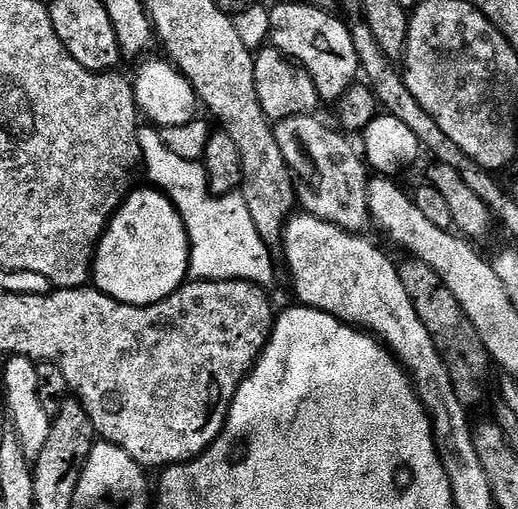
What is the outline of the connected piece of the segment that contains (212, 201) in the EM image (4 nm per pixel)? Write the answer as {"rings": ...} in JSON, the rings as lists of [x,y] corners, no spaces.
{"rings":[[[143,126],[139,130],[139,148],[143,151],[142,167],[147,168],[147,176],[158,191],[164,192],[173,202],[173,206],[181,214],[187,237],[191,243],[191,280],[244,280],[250,284],[258,284],[260,288],[270,289],[275,280],[275,260],[271,257],[272,249],[257,234],[257,226],[253,226],[253,217],[249,215],[249,206],[245,206],[245,198],[238,191],[227,196],[212,196],[207,188],[207,175],[202,163],[197,160],[177,158],[169,146],[165,146],[162,135],[154,127]]]}

